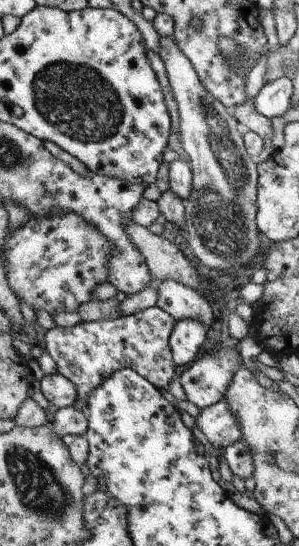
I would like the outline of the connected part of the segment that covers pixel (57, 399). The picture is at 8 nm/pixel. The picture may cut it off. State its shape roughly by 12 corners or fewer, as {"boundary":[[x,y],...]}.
{"boundary":[[57,372],[44,375],[35,394],[58,409],[71,406],[75,386]]}

